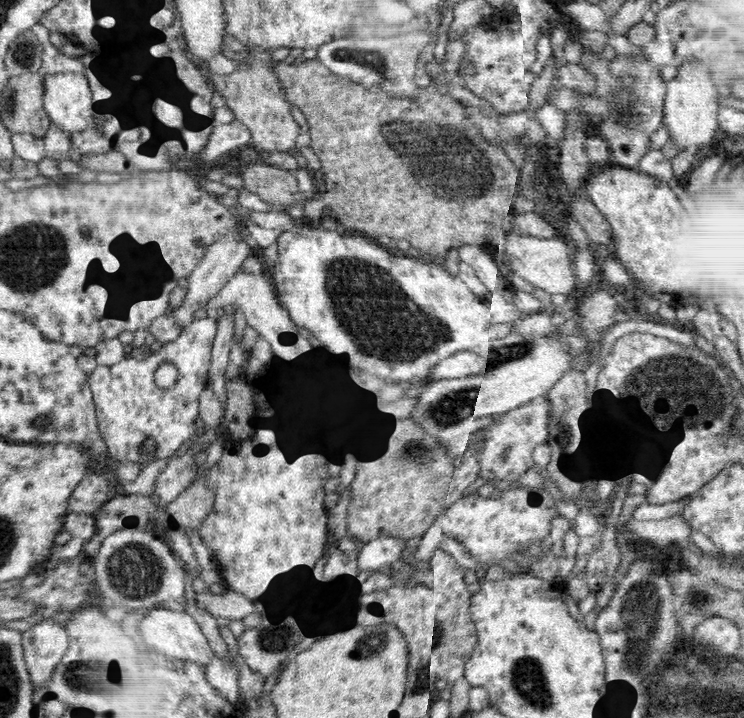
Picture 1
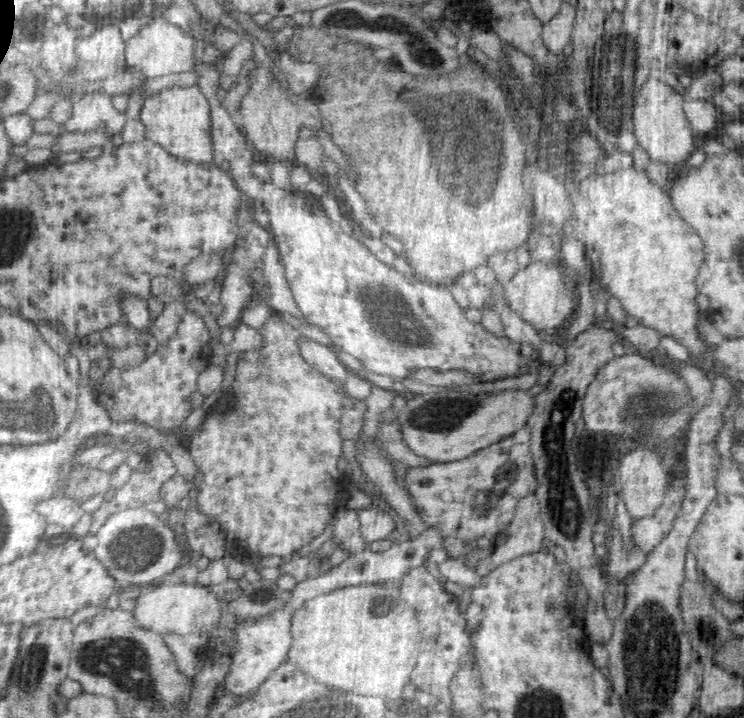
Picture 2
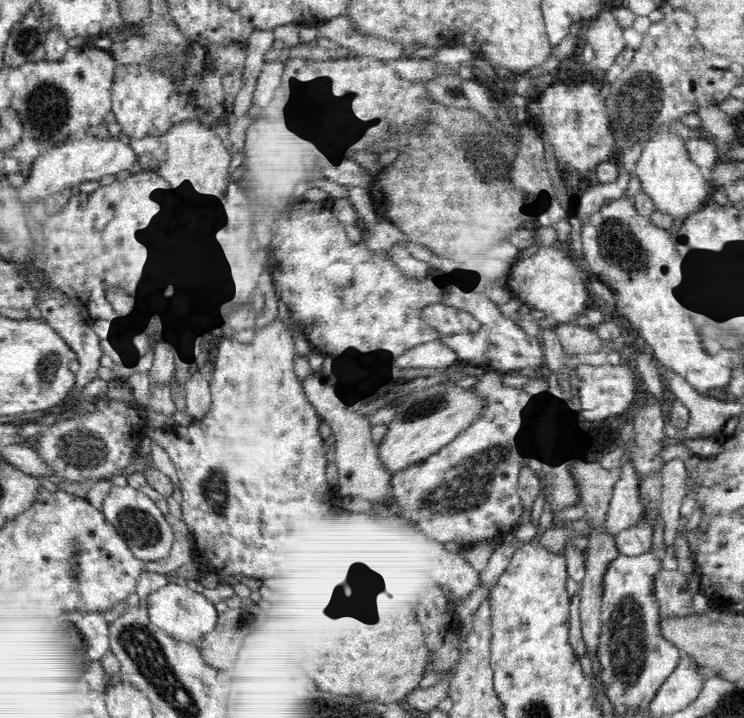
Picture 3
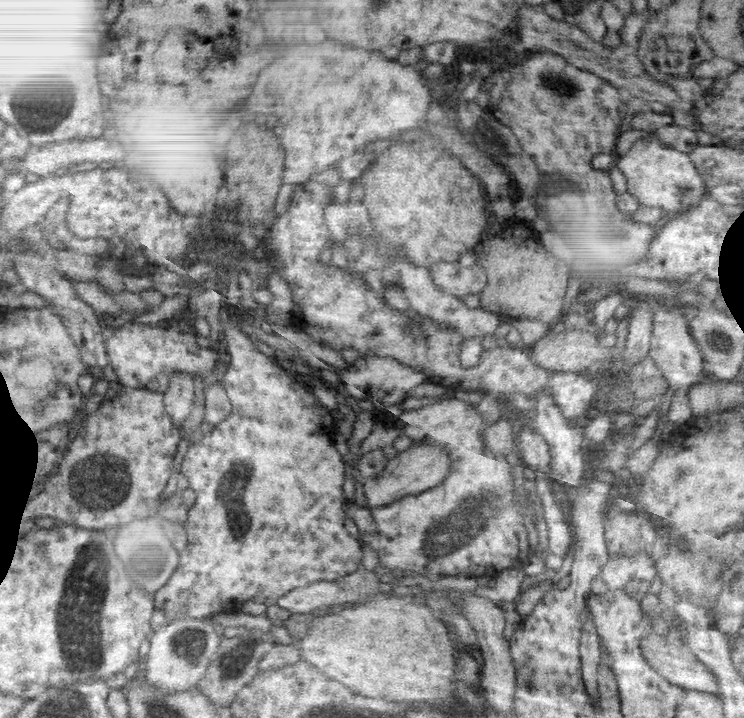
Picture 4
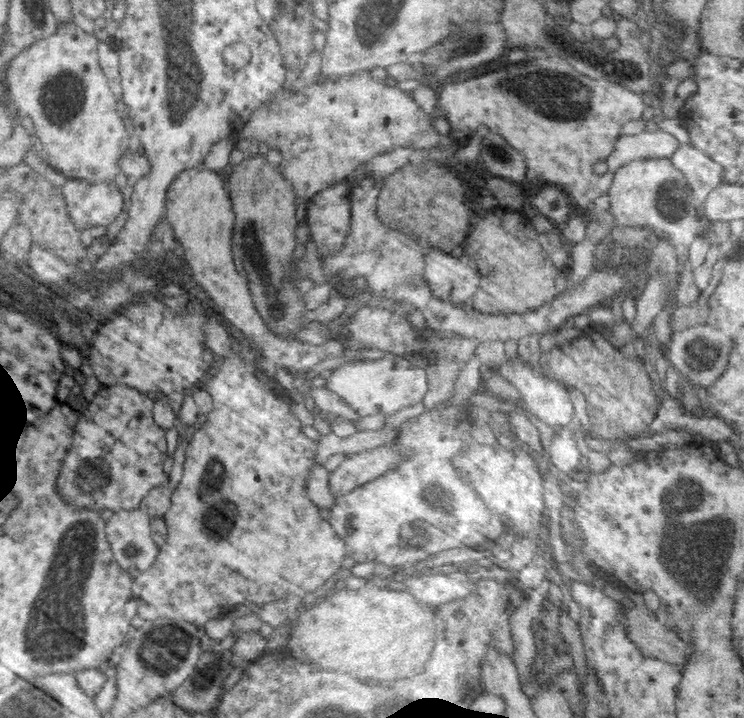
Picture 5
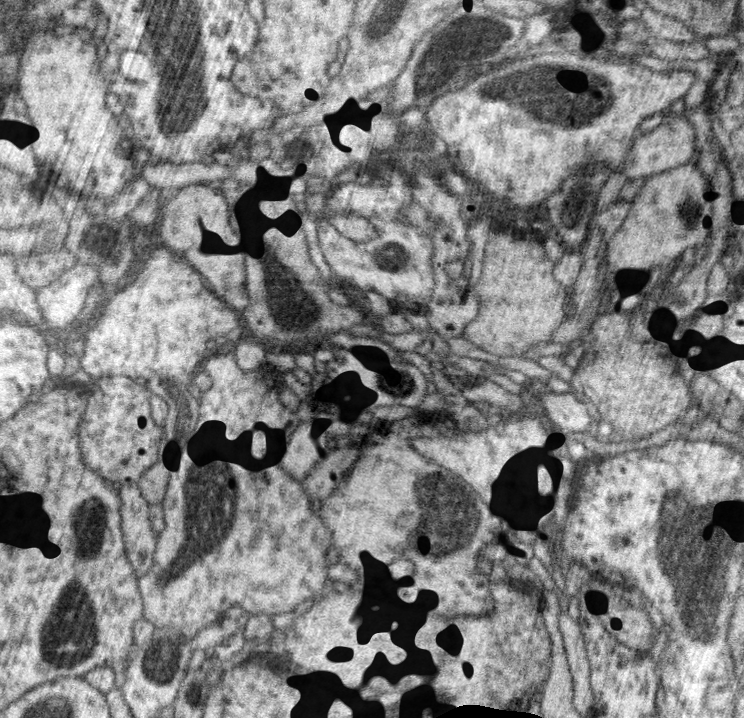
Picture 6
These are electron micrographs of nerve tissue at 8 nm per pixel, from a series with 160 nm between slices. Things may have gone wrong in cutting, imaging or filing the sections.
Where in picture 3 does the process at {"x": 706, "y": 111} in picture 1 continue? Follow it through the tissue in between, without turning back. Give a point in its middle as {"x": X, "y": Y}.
{"x": 666, "y": 173}

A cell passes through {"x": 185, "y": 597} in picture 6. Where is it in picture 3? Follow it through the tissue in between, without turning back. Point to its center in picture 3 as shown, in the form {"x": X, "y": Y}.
{"x": 254, "y": 505}

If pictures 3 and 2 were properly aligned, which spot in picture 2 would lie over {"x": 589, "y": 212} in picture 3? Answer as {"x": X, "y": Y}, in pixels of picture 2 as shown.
{"x": 579, "y": 203}

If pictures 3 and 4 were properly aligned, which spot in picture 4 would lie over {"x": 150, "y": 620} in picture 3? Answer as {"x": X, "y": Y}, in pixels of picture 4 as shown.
{"x": 154, "y": 659}

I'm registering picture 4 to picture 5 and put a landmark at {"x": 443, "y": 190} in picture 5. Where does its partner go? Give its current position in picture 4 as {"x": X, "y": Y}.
{"x": 445, "y": 186}

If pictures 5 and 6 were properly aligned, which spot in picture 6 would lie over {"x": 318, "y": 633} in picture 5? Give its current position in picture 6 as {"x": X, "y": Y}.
{"x": 307, "y": 639}

